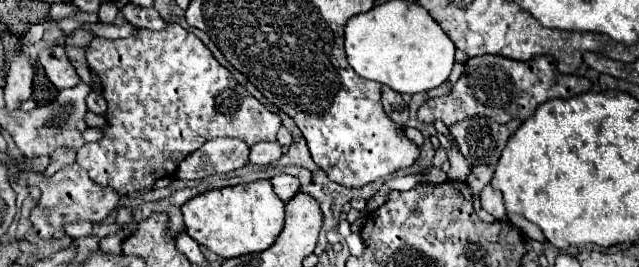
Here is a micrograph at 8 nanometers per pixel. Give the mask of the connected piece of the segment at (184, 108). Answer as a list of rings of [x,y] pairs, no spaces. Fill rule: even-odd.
[[[168,24],[160,32],[138,28],[134,36],[124,40],[94,38],[86,48],[86,60],[104,86],[102,96],[108,102],[108,128],[104,130],[104,138],[100,142],[90,142],[80,148],[76,162],[96,184],[104,188],[110,186],[120,196],[150,190],[156,178],[172,176],[186,154],[198,150],[212,138],[232,136],[252,146],[256,142],[276,140],[282,126],[280,116],[270,112],[242,84],[238,84],[236,78],[218,64],[202,40],[184,30],[180,24]]]

